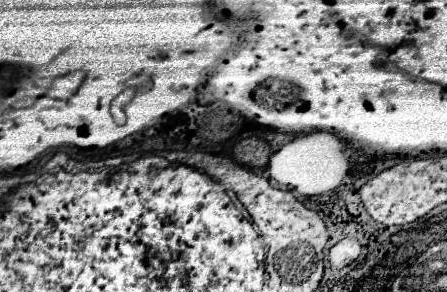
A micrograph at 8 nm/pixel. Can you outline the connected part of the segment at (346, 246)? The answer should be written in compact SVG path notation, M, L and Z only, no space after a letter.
M343 239L329 249L329 265L333 269L343 269L357 259L361 253L361 245L355 239Z

